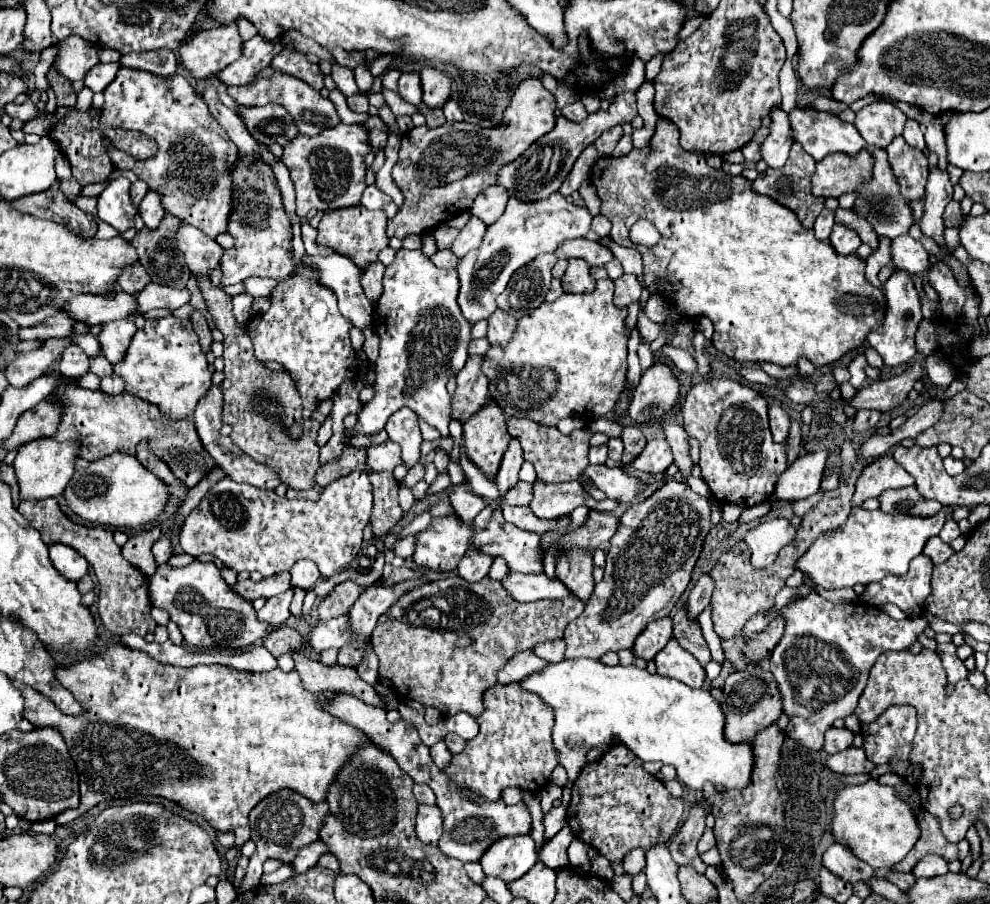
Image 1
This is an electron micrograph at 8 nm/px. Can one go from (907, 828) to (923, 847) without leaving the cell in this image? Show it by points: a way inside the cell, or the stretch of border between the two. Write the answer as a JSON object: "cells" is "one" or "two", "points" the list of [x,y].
{"cells":"two","points":[[875,870],[886,869],[900,863],[918,842],[918,839],[921,837],[921,827],[916,815]]}

